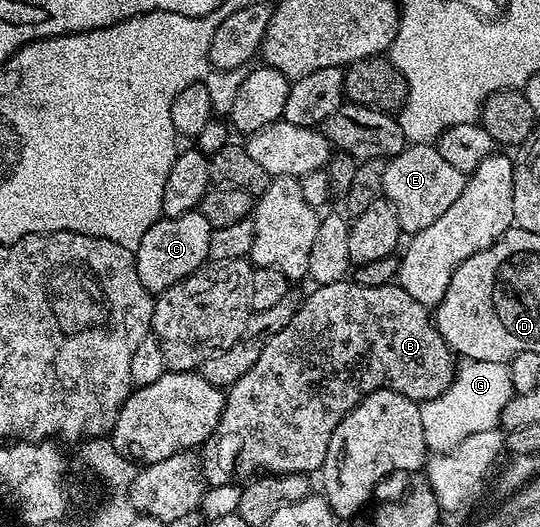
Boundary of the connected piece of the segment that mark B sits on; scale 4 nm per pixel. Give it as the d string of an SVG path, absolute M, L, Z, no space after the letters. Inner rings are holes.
M346 278L339 282L314 287L312 290L314 292L310 296L306 295L302 299L295 318L291 318L291 322L287 322L287 326L283 326L283 330L279 330L279 334L275 334L275 338L271 338L267 346L263 346L263 354L259 354L255 366L251 366L251 370L247 370L247 374L243 374L243 378L239 378L239 382L235 382L225 392L223 414L213 433L206 438L199 449L201 474L206 485L245 482L260 472L265 474L320 473L323 462L327 458L327 442L331 442L331 434L335 434L335 426L339 426L339 422L343 422L345 415L367 394L386 388L422 402L437 398L451 386L455 369L455 353L452 348L449 348L443 334L439 334L430 309L424 304L415 302L415 298L411 298L411 294L407 294L407 290L403 290L400 284L394 282L383 286L363 286Z

